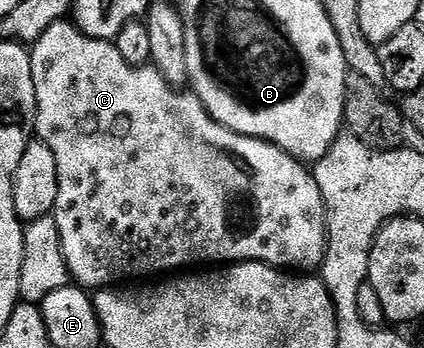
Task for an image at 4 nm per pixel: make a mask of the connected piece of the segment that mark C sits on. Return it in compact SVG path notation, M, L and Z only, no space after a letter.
M61 21L50 25L50 29L46 29L46 33L42 33L42 37L38 37L35 43L31 44L30 50L36 90L34 135L39 142L51 149L54 161L58 161L58 201L54 218L58 225L58 237L62 241L62 257L68 266L69 276L79 286L85 289L104 289L109 285L119 284L116 282L123 275L160 277L181 269L192 269L197 265L268 263L271 267L312 273L323 263L328 244L328 226L324 216L322 193L316 184L315 174L299 159L287 155L281 147L275 147L272 143L226 129L218 121L214 121L214 117L210 117L200 98L193 95L191 90L177 90L151 65L130 65L124 60L122 53L118 53L115 42L83 35L75 22Z

